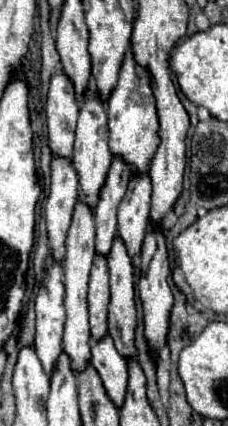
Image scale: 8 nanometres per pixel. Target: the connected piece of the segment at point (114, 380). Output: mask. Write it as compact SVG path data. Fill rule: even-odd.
M109 334L101 342L91 342L91 366L101 376L103 388L111 398L111 402L117 408L121 408L121 402L125 400L127 378L129 378L127 360L119 356Z

